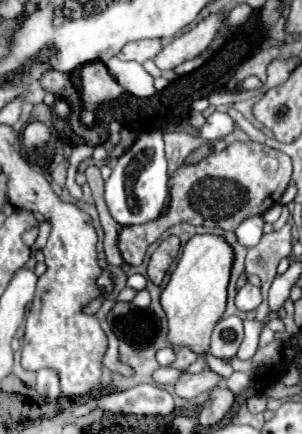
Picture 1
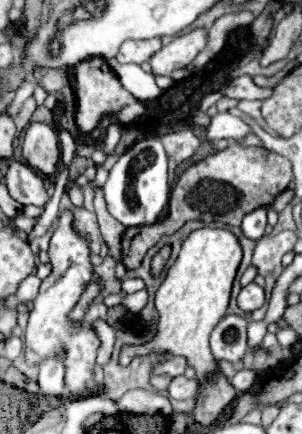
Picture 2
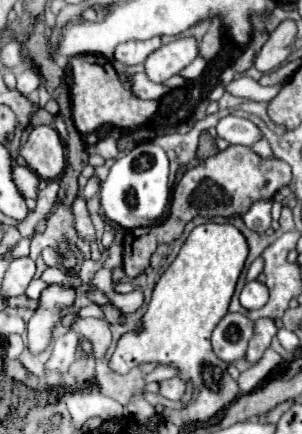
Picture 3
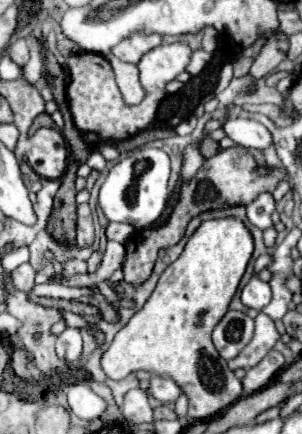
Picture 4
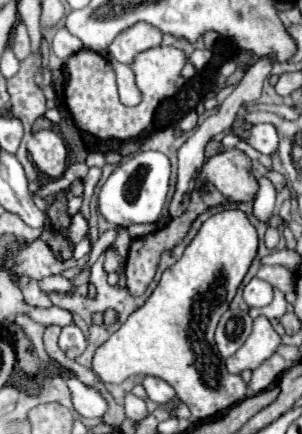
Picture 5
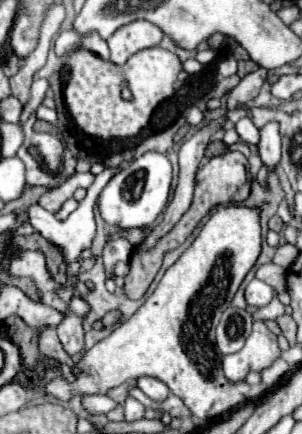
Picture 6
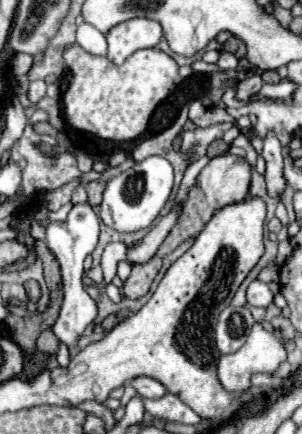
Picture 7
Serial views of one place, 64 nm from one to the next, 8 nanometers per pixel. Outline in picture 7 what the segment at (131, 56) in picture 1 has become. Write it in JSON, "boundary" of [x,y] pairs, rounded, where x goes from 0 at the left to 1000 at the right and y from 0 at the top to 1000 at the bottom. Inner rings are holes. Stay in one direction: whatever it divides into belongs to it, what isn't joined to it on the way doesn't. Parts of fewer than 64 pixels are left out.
{"boundary":[[[437,41],[377,60],[358,78],[358,138],[404,147],[430,124],[464,111],[510,111],[536,88],[536,65],[517,46]]]}

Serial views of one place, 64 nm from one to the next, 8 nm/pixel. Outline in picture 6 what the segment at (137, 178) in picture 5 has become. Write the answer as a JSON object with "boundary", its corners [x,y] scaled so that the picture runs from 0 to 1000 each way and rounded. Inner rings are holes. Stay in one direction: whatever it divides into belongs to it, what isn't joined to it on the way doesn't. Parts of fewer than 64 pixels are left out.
{"boundary":[[[483,350],[430,373],[417,373],[338,433],[325,456],[325,484],[344,512],[391,525],[464,525],[503,521],[543,475],[556,470],[570,424],[563,369],[530,350]]]}

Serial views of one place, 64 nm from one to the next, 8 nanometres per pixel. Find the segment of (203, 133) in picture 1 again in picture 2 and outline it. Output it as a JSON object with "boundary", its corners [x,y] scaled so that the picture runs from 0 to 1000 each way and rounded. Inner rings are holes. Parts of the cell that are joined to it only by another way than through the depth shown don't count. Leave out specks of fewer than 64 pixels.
{"boundary":[[[722,258],[682,295],[682,318],[695,327],[735,323],[735,318],[748,318],[762,327],[781,327],[781,323],[808,318],[821,304],[828,304],[828,295],[795,272],[768,267],[755,258]]]}

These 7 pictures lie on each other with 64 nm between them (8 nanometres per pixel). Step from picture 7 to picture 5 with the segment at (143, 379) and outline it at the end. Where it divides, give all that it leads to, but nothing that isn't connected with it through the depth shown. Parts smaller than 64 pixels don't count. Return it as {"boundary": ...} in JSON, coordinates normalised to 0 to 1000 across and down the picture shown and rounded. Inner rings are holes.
{"boundary":[[[483,866],[470,885],[477,885],[477,894],[483,894],[490,917],[510,922],[517,931],[530,931],[530,935],[543,935],[543,931],[556,931],[563,922],[583,917],[576,894],[570,894],[556,880],[543,880],[543,876],[517,871],[517,866]]]}

